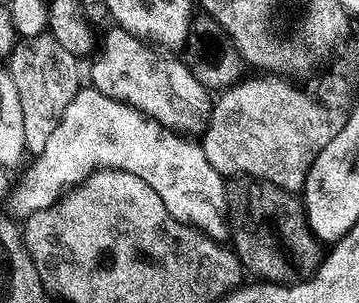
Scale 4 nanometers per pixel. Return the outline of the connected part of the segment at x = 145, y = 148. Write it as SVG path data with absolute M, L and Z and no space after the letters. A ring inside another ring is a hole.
M82 86L68 102L68 110L62 112L60 126L52 130L44 150L38 153L42 160L35 155L29 165L42 168L42 204L46 207L96 169L119 168L144 178L160 194L160 202L168 206L172 218L222 242L230 234L225 210L227 181L212 168L201 143L190 140L124 102L100 94L93 86Z

